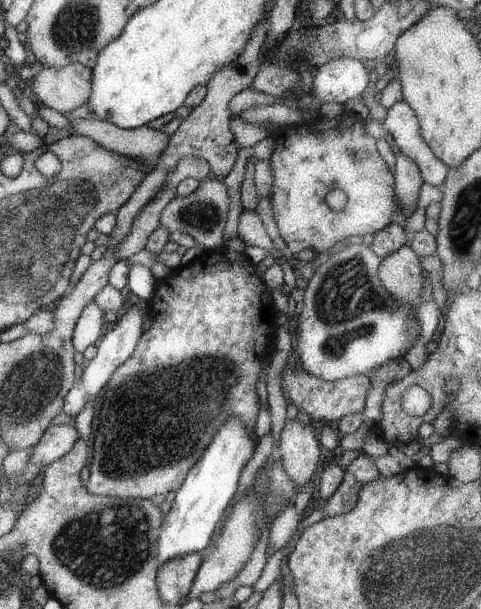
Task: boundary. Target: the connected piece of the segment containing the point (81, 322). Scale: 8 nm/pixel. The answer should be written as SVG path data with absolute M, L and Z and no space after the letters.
M90 300L80 312L76 320L71 345L76 352L82 352L88 345L92 345L105 332L102 323L105 321L104 312Z

